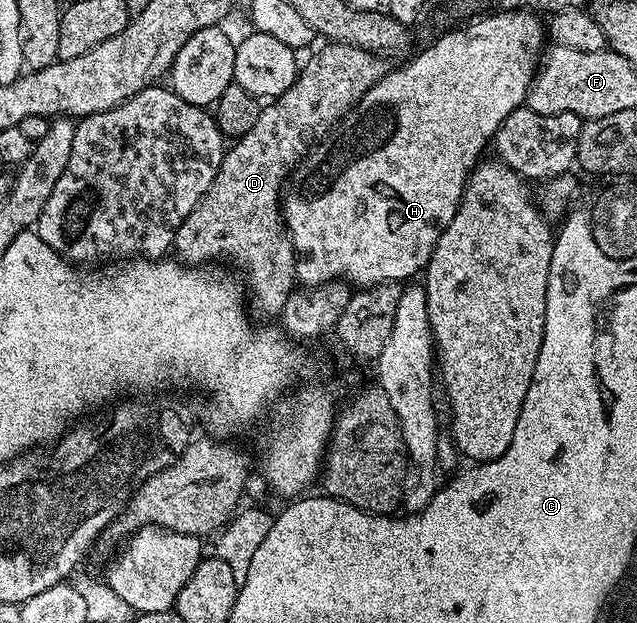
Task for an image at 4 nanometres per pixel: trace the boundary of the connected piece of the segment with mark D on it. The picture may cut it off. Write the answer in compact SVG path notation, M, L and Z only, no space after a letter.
M329 42L328 47L324 47L315 52L310 63L298 71L294 85L290 85L290 89L286 89L286 93L276 96L261 110L258 121L254 121L254 125L250 129L250 133L241 135L225 150L224 159L220 162L220 172L214 177L214 181L210 181L210 189L206 189L206 193L198 201L198 205L194 205L194 209L190 209L190 213L186 217L186 221L182 221L182 225L176 231L176 242L174 244L174 255L179 262L185 265L208 265L211 259L228 259L232 258L238 266L244 270L243 278L246 280L246 291L250 296L250 311L257 320L272 321L272 319L281 314L286 304L288 304L290 296L293 294L292 283L296 279L296 251L292 247L292 240L288 238L288 229L284 226L284 216L282 214L282 192L286 186L286 180L292 174L292 168L299 164L300 160L308 154L310 148L331 128L340 122L341 117L346 114L355 103L362 98L371 87L380 80L386 73L385 60L367 51L361 47L355 47L349 43Z

